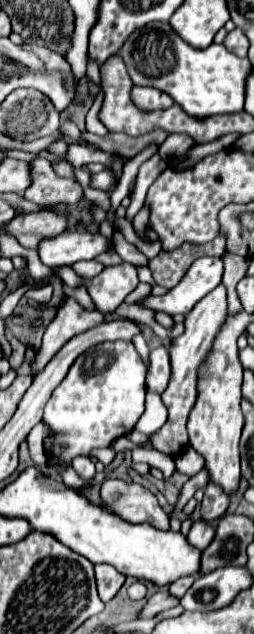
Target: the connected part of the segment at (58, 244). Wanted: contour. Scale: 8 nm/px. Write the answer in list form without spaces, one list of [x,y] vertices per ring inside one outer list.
[[[84,229],[64,231],[56,237],[46,237],[38,245],[40,261],[48,267],[72,265],[82,259],[94,259],[106,251],[108,241],[100,233],[86,233]]]

